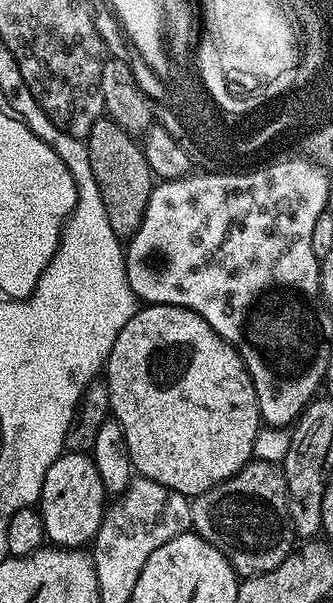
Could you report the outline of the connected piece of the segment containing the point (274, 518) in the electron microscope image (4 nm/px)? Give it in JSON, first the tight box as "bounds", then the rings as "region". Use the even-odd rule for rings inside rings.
{"bounds":[191,460,295,578],"region":[[[250,460],[235,476],[192,498],[191,504],[192,532],[215,546],[231,563],[238,578],[275,571],[275,567],[279,567],[279,563],[283,563],[295,548],[285,474],[276,464]]]}

